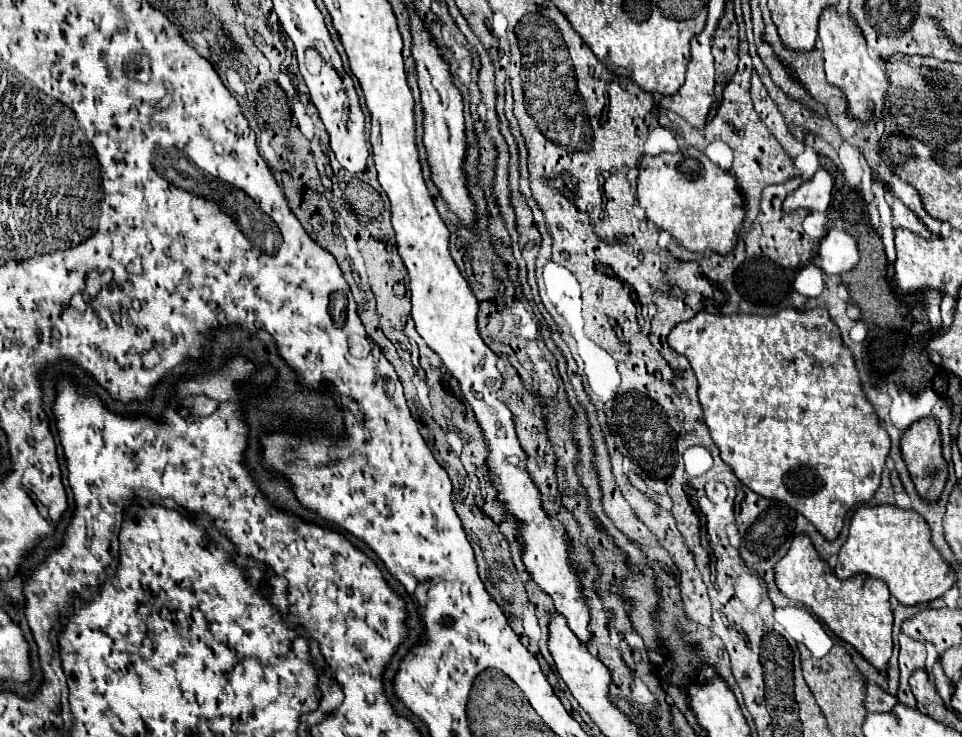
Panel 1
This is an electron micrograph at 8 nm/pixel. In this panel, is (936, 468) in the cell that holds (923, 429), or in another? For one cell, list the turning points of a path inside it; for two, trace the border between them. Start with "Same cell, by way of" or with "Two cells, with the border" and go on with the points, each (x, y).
Same cell, by way of (925, 450)

